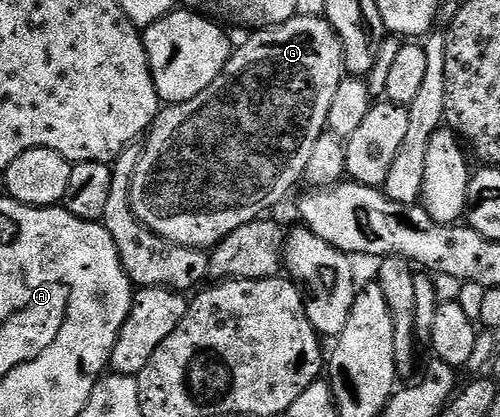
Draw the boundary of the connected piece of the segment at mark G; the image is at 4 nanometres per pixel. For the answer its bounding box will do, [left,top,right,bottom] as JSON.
[129,16,345,251]

